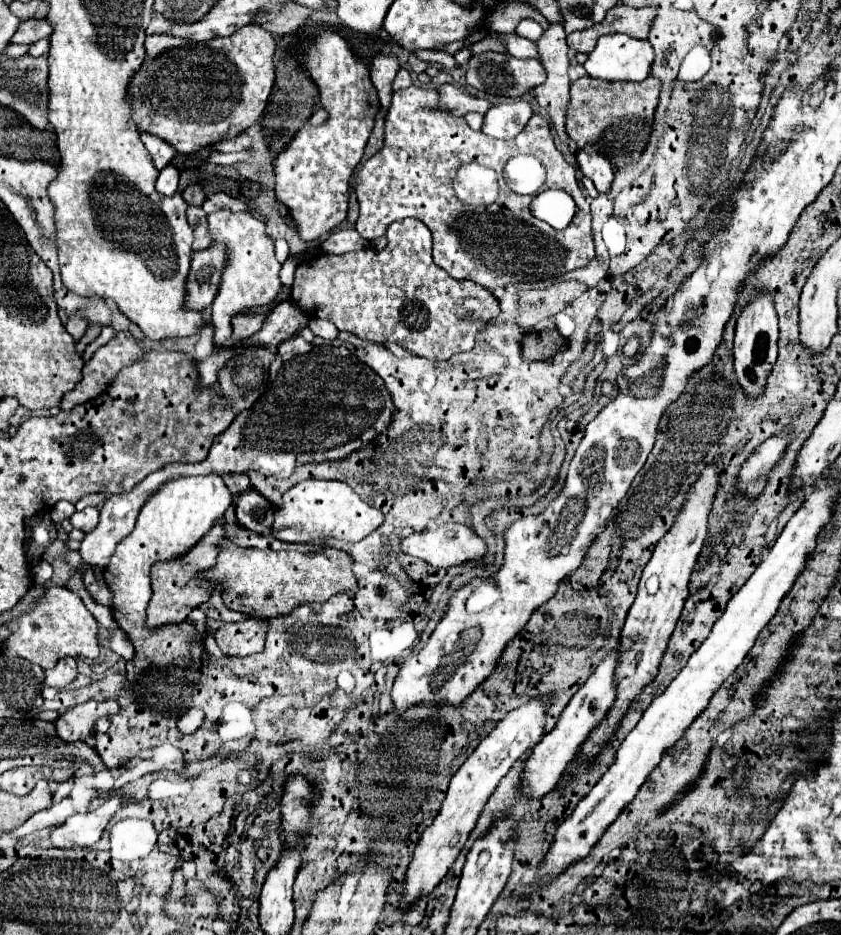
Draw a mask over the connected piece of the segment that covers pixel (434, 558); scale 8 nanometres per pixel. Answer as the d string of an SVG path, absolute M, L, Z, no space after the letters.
M446 523L434 531L414 533L410 537L402 539L400 551L406 555L414 555L414 557L430 563L432 567L438 567L438 569L450 569L450 567L462 565L466 561L476 561L488 553L486 543L468 525L458 525L458 523Z

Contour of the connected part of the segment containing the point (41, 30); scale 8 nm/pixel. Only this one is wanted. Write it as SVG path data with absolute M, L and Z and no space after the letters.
M30 19L30 21L22 21L18 25L18 31L14 33L14 37L10 39L10 43L36 43L38 39L48 39L50 37L50 23L46 19L42 21L36 21L36 19Z

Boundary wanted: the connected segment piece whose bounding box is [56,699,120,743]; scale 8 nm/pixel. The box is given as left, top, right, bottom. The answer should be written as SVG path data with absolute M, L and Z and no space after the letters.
M108 699L108 701L86 701L82 705L76 705L56 719L58 735L68 743L84 741L94 733L94 725L100 717L114 715L114 713L118 713L118 709L120 709L118 703L112 699Z

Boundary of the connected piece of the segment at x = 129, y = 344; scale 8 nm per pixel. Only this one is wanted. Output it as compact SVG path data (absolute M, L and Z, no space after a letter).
M120 331L120 333L116 333L116 335L114 335L104 347L100 347L100 349L94 353L94 357L84 365L80 383L76 385L74 391L70 391L70 393L66 393L66 395L62 397L62 401L60 401L58 407L60 407L62 411L70 411L72 407L82 405L82 403L86 403L86 401L90 401L90 399L102 395L102 393L110 387L110 383L116 379L116 375L118 375L120 369L132 365L136 359L142 359L142 357L144 357L144 349L142 349L140 343L130 335L130 331Z

